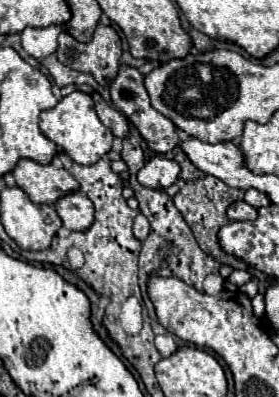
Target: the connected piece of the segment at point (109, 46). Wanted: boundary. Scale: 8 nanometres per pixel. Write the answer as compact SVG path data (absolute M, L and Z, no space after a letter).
M99 23L89 43L79 43L69 31L59 33L57 59L75 69L87 71L99 85L109 85L117 77L121 59L121 39L111 25Z

